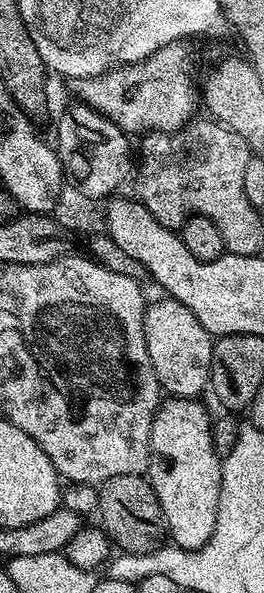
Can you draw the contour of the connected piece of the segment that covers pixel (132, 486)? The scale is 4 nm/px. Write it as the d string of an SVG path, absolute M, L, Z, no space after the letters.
M131 474L130 476L114 476L110 480L106 480L99 487L100 499L98 500L98 525L101 530L104 531L105 534L108 535L109 543L113 547L119 548L123 553L126 554L144 554L151 555L153 552L159 551L161 549L162 544L160 541L165 541L166 538L166 527L164 525L164 513L162 512L162 508L158 504L158 500L156 499L156 493L154 492L154 488L152 487L152 483L148 481L147 477L144 474Z

